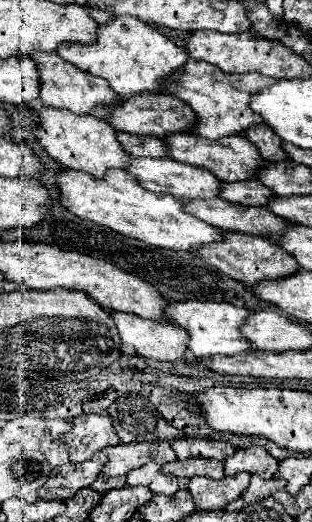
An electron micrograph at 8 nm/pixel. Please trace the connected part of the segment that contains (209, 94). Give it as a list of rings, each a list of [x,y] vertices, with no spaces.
[[[188,59],[188,65],[184,65],[180,73],[176,73],[176,85],[172,85],[168,93],[184,101],[196,113],[196,125],[192,127],[192,133],[206,139],[220,139],[226,135],[242,133],[254,123],[262,123],[262,119],[248,109],[248,101],[260,87],[268,87],[272,83],[274,79],[268,79],[258,73],[234,75],[234,73],[224,73],[222,69],[216,69],[216,65]]]

